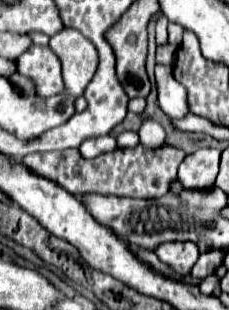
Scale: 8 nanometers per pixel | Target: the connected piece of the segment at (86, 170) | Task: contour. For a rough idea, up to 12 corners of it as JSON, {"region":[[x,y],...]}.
{"region":[[78,150],[18,160],[74,196],[158,198],[184,150]]}

